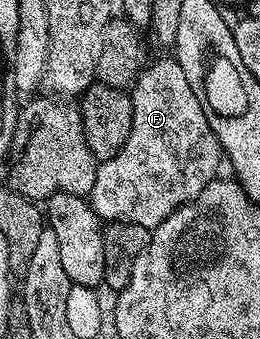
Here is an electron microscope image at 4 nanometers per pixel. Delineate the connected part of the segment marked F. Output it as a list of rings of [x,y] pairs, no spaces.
[[[177,58],[160,59],[156,63],[143,66],[138,73],[138,78],[134,80],[129,88],[128,94],[132,101],[132,133],[128,133],[128,141],[124,141],[124,149],[120,149],[120,153],[116,153],[116,157],[111,159],[103,159],[99,162],[98,172],[96,173],[96,185],[92,185],[88,202],[98,215],[99,219],[112,223],[131,223],[132,225],[144,225],[151,229],[159,227],[168,216],[176,209],[180,209],[188,201],[192,201],[196,197],[200,197],[202,190],[208,186],[218,174],[218,166],[224,158],[224,152],[220,141],[216,137],[216,133],[212,133],[212,125],[208,125],[208,117],[204,113],[204,109],[200,105],[200,101],[196,97],[196,93],[192,93],[192,85],[188,85],[188,77],[184,77],[184,69],[180,69]]]

